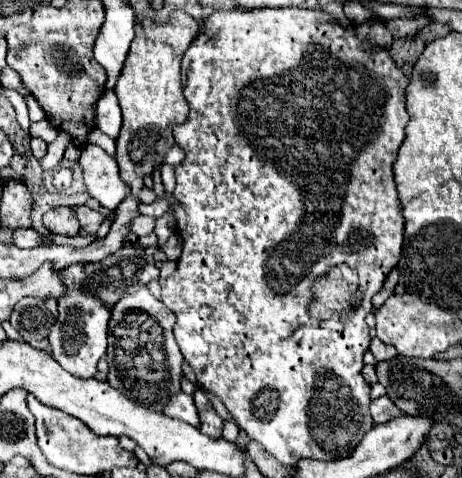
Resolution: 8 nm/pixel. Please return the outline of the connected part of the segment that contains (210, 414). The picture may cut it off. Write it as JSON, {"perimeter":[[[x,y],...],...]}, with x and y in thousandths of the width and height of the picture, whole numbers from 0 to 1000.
{"perimeter":[[[426,814],[418,822],[418,835],[422,835],[422,847],[426,847],[431,872],[435,872],[431,902],[444,906],[444,910],[452,910],[452,914],[478,914],[478,906],[483,906],[483,877],[461,856],[448,822],[439,814]]]}

